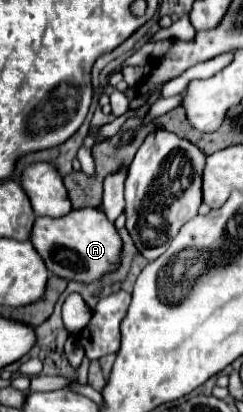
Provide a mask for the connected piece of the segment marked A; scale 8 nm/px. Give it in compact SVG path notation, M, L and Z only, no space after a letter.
M83 207L73 209L63 217L37 217L29 241L45 261L45 267L63 279L91 283L117 267L121 255L121 239L115 225L101 213L101 209Z

